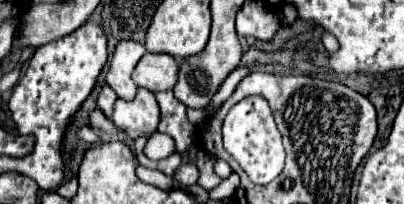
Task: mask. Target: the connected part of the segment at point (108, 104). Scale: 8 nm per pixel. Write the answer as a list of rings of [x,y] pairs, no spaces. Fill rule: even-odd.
[[[105,85],[105,87],[101,89],[101,95],[99,95],[99,99],[97,99],[97,105],[99,105],[99,109],[105,113],[107,119],[111,119],[111,115],[113,115],[115,99],[117,99],[117,95],[111,91],[109,85]]]

